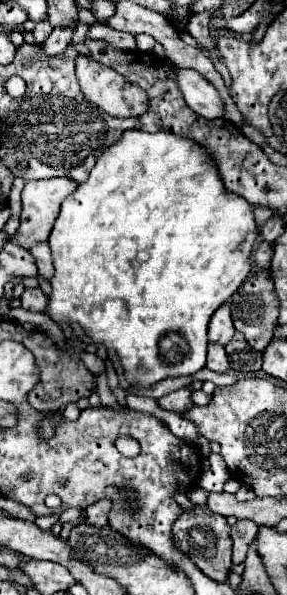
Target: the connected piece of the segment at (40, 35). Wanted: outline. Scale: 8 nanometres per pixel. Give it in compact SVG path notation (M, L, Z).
M46 21L46 23L36 23L36 27L34 27L34 41L36 41L36 45L40 45L40 43L44 43L46 39L48 39L48 35L50 35L50 31L52 31L54 27Z

